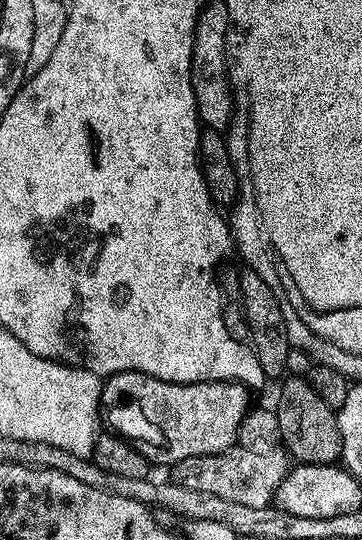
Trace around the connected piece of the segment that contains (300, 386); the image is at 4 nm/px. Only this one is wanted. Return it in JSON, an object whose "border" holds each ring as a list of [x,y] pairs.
{"border":[[[291,375],[283,383],[283,390],[279,393],[279,409],[274,410],[274,415],[279,420],[279,435],[286,452],[296,462],[305,465],[336,464],[343,456],[336,410],[331,409],[329,403],[317,395],[317,391],[313,391],[307,378]]]}

